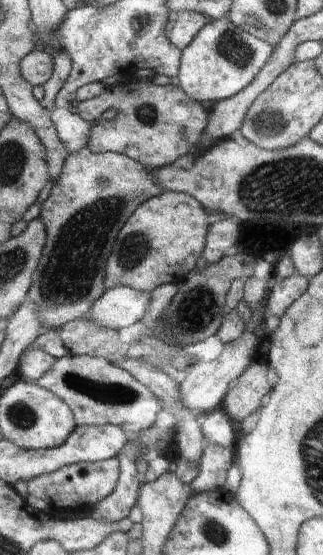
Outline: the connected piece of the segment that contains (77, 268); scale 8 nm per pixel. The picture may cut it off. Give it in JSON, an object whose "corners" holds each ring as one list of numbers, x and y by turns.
{"corners":[[87,147,79,149,75,154,70,154,65,159,64,165,62,166,61,174,56,180,56,184,51,189,50,195,42,203,41,212,38,216,39,220,45,225,47,238,45,246,42,250,41,258,39,259,39,266,35,267,35,270,32,274,31,286,27,291,27,302,31,302,36,306,36,309,40,312,40,318,42,320,42,325,47,329,55,329,58,331,63,325,66,325,68,322,76,321,87,317,88,310,91,308,91,305,97,300,100,296,103,296,106,288,104,287,104,276,105,276,105,267,112,251,113,245,115,244,115,238,117,238,117,233,123,228,123,225,128,222,128,218,133,214,133,211,145,201,148,201,150,198,159,196,163,192,162,188,159,186,158,182,154,179,152,172,145,165,129,158,126,154,123,153,114,153,114,152,104,152,104,153,94,153,91,152]]}

